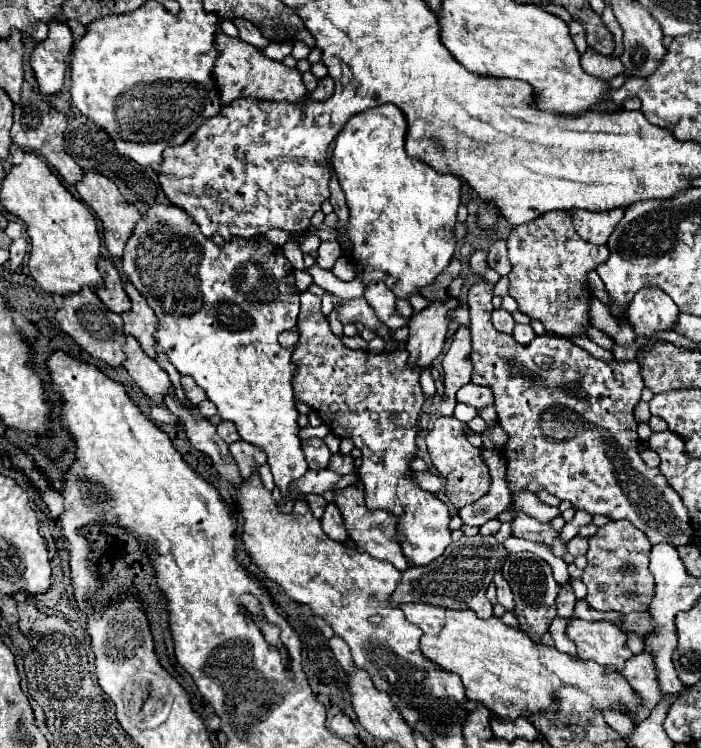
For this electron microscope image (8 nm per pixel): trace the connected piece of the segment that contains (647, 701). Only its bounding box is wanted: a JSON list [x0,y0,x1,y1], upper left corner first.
[622,651,662,721]

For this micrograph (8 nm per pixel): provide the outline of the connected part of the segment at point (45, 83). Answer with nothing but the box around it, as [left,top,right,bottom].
[30,21,74,95]

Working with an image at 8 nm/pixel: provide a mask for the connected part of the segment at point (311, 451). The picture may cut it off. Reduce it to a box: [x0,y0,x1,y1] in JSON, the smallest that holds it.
[302,437,332,469]

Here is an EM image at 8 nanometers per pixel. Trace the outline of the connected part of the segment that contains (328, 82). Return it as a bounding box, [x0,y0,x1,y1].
[310,75,334,101]

